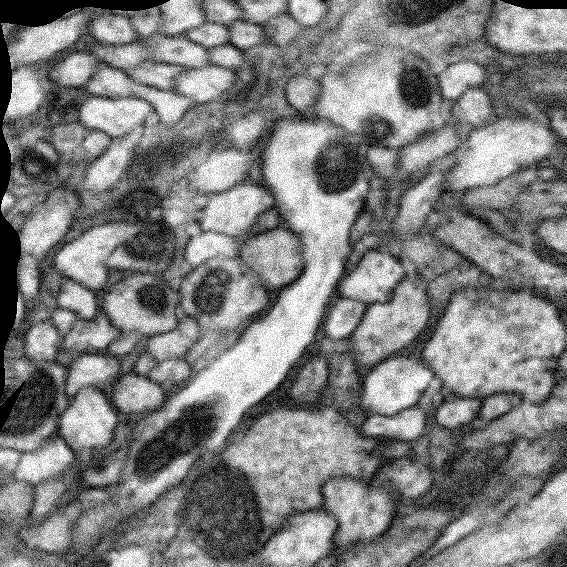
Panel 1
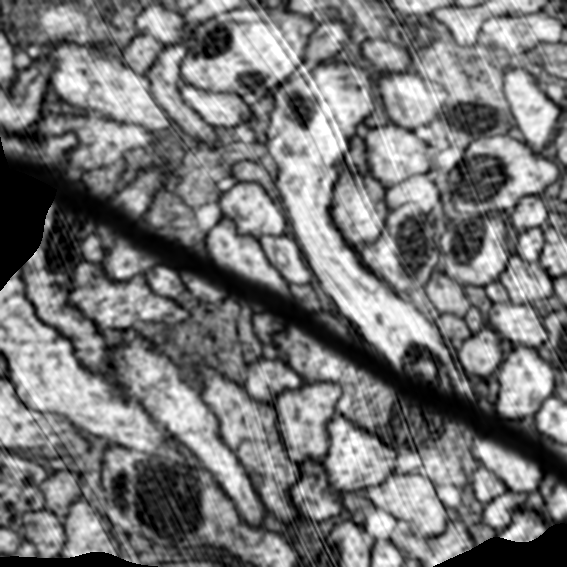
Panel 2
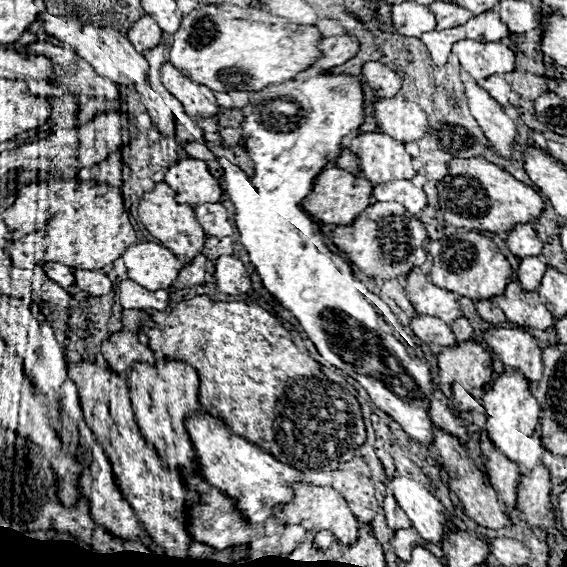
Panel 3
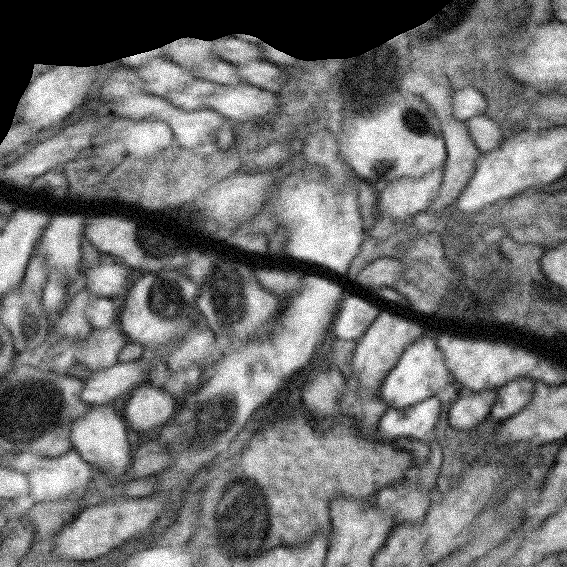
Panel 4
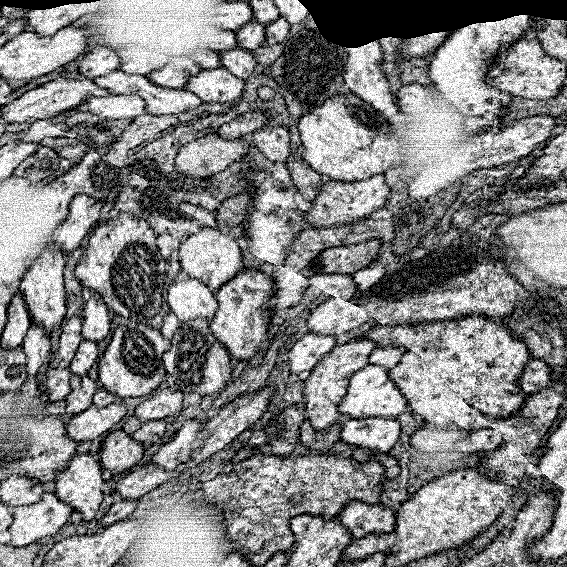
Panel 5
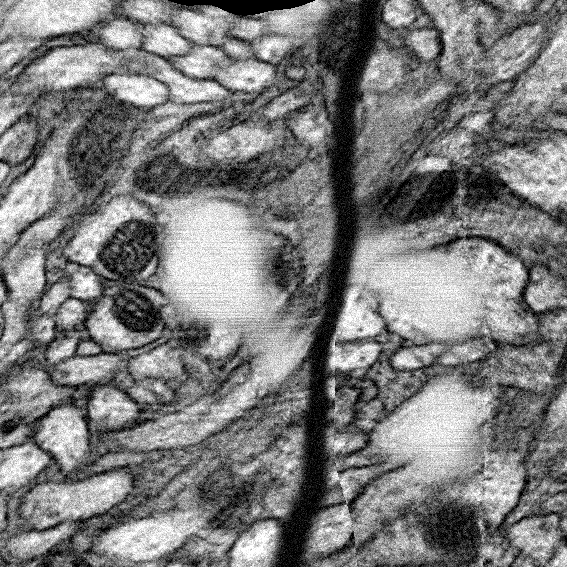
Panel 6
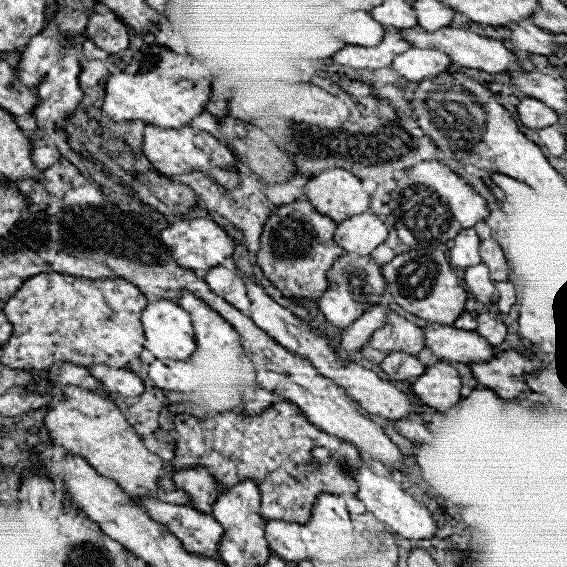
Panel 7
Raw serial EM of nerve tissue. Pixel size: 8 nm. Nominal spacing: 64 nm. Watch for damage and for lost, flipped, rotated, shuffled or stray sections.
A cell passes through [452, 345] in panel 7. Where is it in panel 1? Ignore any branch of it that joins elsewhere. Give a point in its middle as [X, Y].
[91, 369]

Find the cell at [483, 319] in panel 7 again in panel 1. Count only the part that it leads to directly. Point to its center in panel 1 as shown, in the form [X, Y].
[98, 333]

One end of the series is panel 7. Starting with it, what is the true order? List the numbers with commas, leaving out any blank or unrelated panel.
7, 6, 5, 4, 2, 3, 1

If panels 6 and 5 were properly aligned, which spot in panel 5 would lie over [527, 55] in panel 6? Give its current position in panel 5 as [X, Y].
[544, 137]

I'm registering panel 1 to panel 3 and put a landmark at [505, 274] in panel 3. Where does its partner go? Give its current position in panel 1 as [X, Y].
[110, 309]

